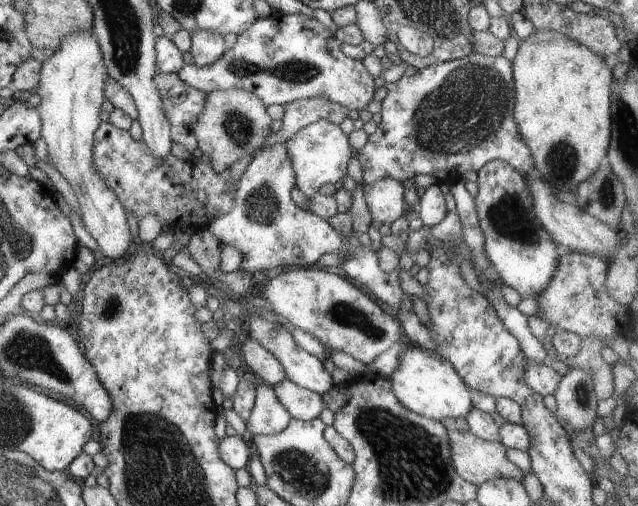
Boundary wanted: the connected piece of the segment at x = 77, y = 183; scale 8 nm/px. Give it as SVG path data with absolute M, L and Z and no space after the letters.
M90 30L74 31L67 35L61 42L59 50L56 50L45 62L42 62L39 73L39 84L34 93L40 95L40 104L37 106L41 117L41 137L47 145L49 153L49 163L54 165L60 175L72 186L74 193L80 203L80 211L84 221L84 229L98 243L98 247L104 258L111 262L124 260L128 257L135 241L130 234L130 226L126 220L126 212L116 197L115 191L108 189L103 176L95 171L94 157L94 132L100 125L100 113L102 113L102 103L106 101L105 83L109 73L107 72L102 50L98 40Z

